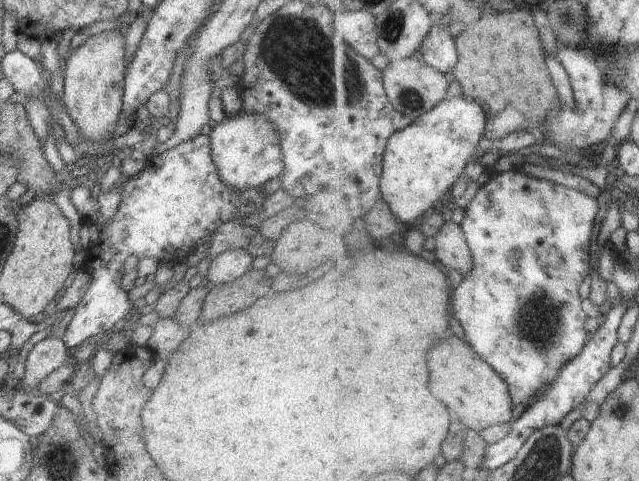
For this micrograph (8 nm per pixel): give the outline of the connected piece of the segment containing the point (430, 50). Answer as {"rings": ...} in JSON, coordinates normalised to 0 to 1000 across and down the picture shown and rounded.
{"rings":[[[685,50],[667,77],[659,108],[667,133],[679,137],[692,150],[707,150],[720,125],[717,96],[714,96],[707,67],[695,54],[685,54]]]}

